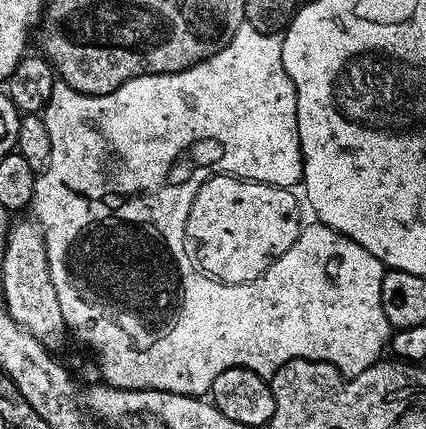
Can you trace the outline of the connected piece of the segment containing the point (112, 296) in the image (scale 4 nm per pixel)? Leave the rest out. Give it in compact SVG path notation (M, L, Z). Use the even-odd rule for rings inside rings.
M245 22L224 48L217 50L217 54L205 58L200 64L194 64L180 72L138 76L117 86L117 90L109 94L87 96L83 92L73 90L63 80L56 79L50 99L67 100L67 128L75 132L75 140L71 136L63 136L52 143L47 167L38 173L35 182L33 216L43 229L49 278L52 279L57 301L60 302L66 331L70 334L72 332L99 359L99 372L108 385L133 391L171 391L177 395L202 397L210 393L213 378L217 378L217 374L225 374L225 370L230 368L253 370L258 376L271 378L290 360L320 360L332 364L337 371L350 378L369 370L369 366L384 359L385 349L393 331L391 323L385 318L385 310L381 310L381 282L385 269L382 262L373 258L373 254L369 254L369 250L357 246L352 240L343 244L343 248L339 248L343 256L275 256L259 274L243 280L239 280L239 270L229 268L230 257L224 258L224 264L227 264L225 270L217 270L217 274L201 272L201 276L194 280L187 275L182 252L176 256L111 256L111 252L115 252L115 232L139 232L139 228L143 228L143 220L147 220L147 228L151 228L151 223L158 225L166 233L172 247L179 249L186 229L185 222L190 218L189 206L195 194L195 187L199 180L207 176L207 172L242 170L251 176L259 176L260 179L278 181L279 184L295 180L299 171L303 169L303 155L299 149L297 134L297 90L289 74L285 74L285 66L281 62L282 45L282 39L278 35L262 32Z

